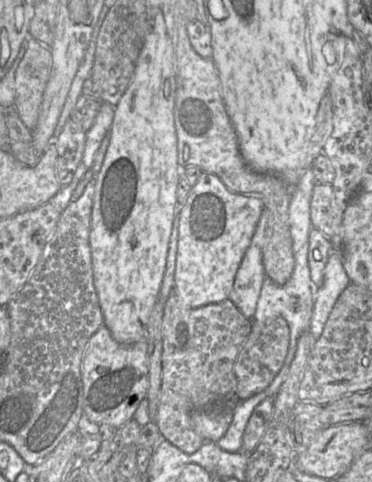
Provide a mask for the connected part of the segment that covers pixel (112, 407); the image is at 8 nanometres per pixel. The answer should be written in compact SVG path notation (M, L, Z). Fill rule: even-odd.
M101 326L89 339L81 362L83 382L83 415L98 426L109 424L115 428L133 419L149 388L148 344L142 339L132 345L117 342L109 329ZM102 367L103 373L98 373Z

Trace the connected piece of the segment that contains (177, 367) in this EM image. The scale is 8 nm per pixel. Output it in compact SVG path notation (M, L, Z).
M174 292L169 295L162 320L162 378L155 423L164 439L186 454L195 453L205 442L193 428L192 412L237 403L234 365L251 330L252 321L230 299L189 308Z

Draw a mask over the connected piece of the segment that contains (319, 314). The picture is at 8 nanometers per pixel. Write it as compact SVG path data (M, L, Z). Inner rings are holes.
M331 252L324 269L323 285L315 290L310 329L317 341L339 296L351 283L343 265L341 252Z

